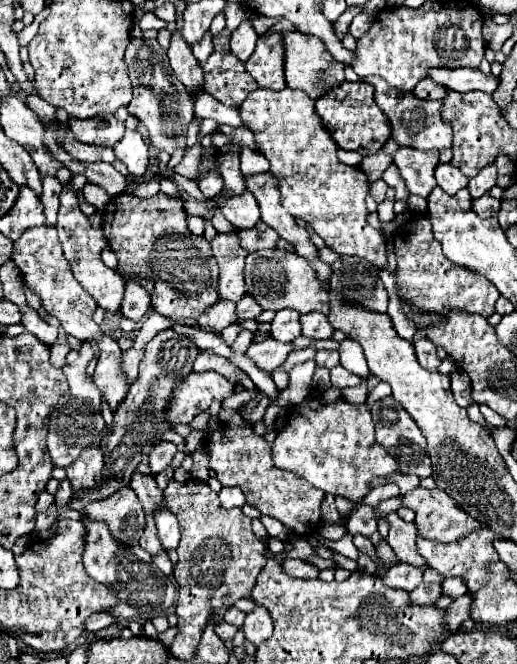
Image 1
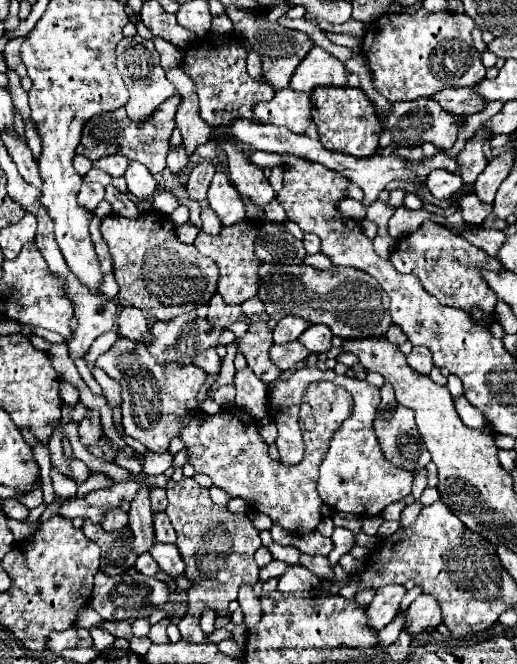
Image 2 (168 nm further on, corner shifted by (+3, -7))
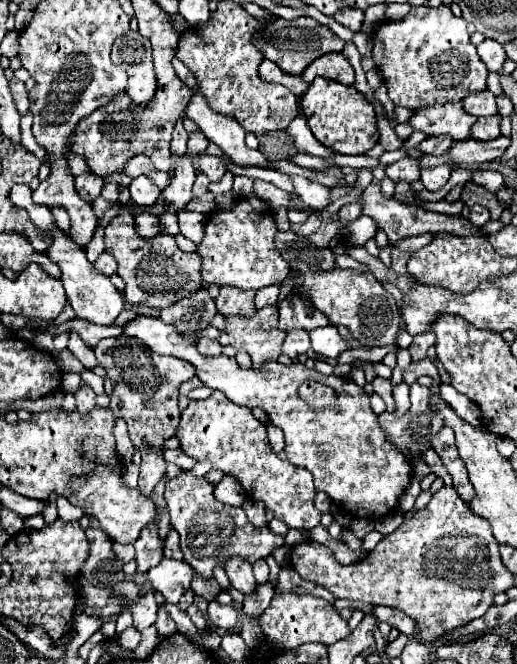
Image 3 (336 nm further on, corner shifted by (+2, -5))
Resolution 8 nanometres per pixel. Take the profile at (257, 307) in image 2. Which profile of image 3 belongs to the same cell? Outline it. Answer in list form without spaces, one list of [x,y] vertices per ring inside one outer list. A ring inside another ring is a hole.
[[[267,286],[263,290],[257,292],[255,296],[255,308],[265,308],[265,306],[273,306],[277,302],[277,296],[279,296],[279,286]]]

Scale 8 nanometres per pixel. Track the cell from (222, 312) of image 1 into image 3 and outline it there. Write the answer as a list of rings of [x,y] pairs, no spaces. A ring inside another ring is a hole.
[[[223,286],[219,290],[219,296],[215,300],[217,304],[217,310],[219,314],[223,316],[251,316],[255,314],[255,306],[253,306],[253,298],[255,298],[255,292],[253,290],[247,290],[247,292],[241,292],[237,288],[231,288],[231,286]]]

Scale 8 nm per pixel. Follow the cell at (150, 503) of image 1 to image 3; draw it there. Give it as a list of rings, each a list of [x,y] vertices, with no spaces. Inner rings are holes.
[[[169,528],[169,534],[165,538],[165,556],[167,558],[183,558],[183,554],[179,550],[179,534],[175,532],[175,528]]]

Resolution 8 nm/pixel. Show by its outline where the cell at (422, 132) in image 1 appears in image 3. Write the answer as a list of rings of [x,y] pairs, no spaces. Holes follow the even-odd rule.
[[[445,102],[423,106],[423,110],[413,110],[409,124],[413,130],[421,130],[429,136],[447,134],[457,142],[471,138],[471,126],[475,124],[475,120],[475,116],[463,112],[461,102]]]

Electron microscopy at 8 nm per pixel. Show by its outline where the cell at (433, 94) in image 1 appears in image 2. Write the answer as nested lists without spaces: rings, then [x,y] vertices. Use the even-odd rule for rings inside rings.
[[[446,88],[438,92],[434,100],[438,100],[438,104],[454,116],[472,116],[482,112],[486,106],[486,100],[472,88]]]

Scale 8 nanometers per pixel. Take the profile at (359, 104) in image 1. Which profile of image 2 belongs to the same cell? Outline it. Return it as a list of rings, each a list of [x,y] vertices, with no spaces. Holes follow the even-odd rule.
[[[318,86],[310,94],[312,120],[318,126],[320,142],[334,152],[350,154],[356,158],[368,158],[378,148],[382,122],[374,114],[374,106],[360,88],[350,86]]]

